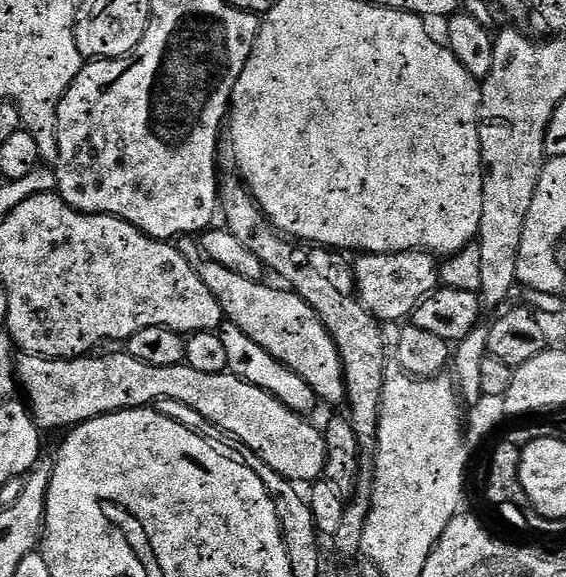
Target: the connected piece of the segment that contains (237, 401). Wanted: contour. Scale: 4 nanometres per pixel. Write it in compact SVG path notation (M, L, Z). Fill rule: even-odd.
M124 350L114 355L90 353L79 355L75 359L44 359L38 355L17 355L17 385L29 414L37 422L42 432L61 431L78 427L88 419L100 415L110 415L113 411L129 411L133 407L148 407L164 399L180 401L187 405L199 417L206 419L212 427L223 429L225 434L233 435L241 442L242 447L251 449L275 473L279 473L294 484L312 484L325 474L325 436L320 426L309 423L306 416L295 413L283 405L271 393L243 381L238 375L228 373L198 373L187 364L179 365L143 365L135 357L131 357Z

